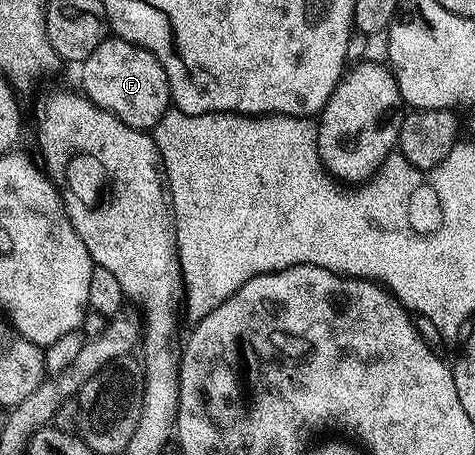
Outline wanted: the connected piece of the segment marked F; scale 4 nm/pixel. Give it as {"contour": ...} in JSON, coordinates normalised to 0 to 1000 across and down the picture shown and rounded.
{"contour":[[[232,79],[217,97],[208,97],[208,105],[200,105],[200,114],[192,114],[192,123],[183,123],[179,136],[168,138],[166,154],[171,154],[173,189],[168,196],[177,213],[189,215],[196,231],[234,246],[244,259],[259,264],[259,273],[276,281],[320,288],[322,279],[335,273],[339,257],[360,240],[352,158],[343,158],[343,141],[335,141],[335,132],[326,132],[326,123],[297,101]]]}

